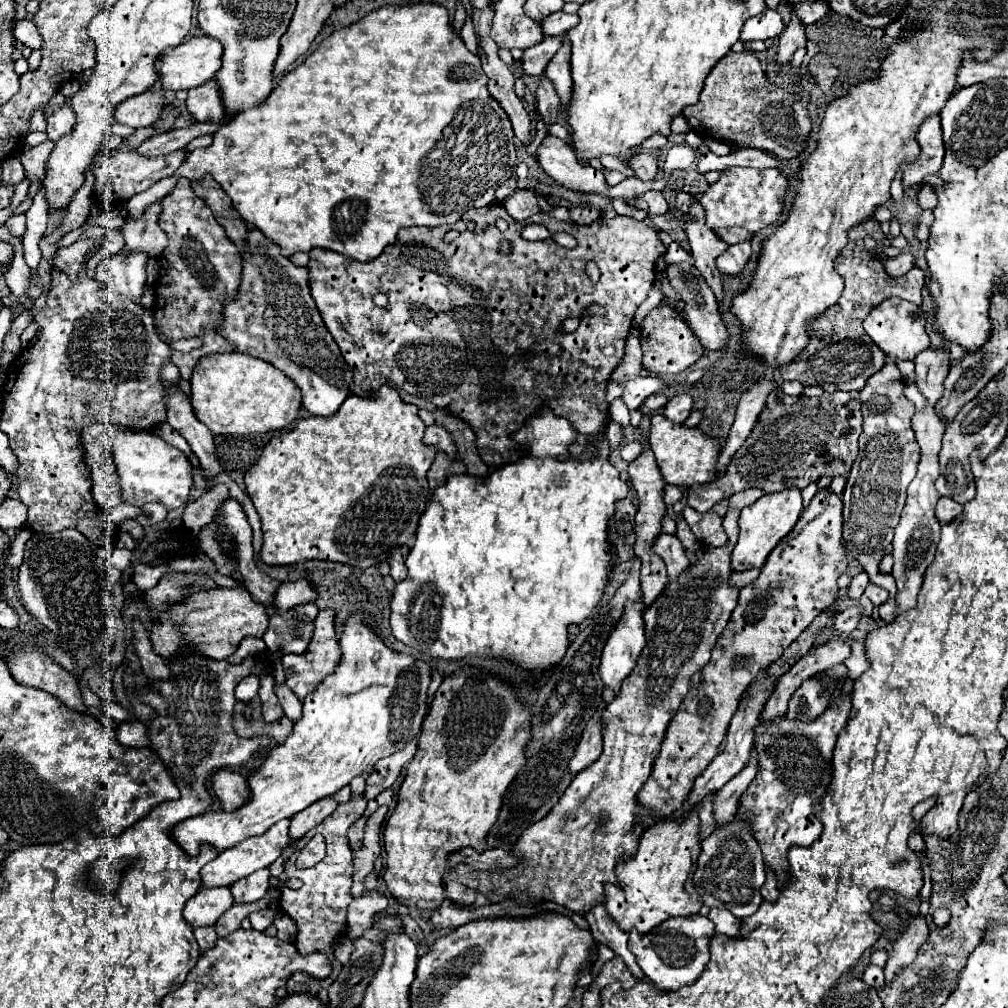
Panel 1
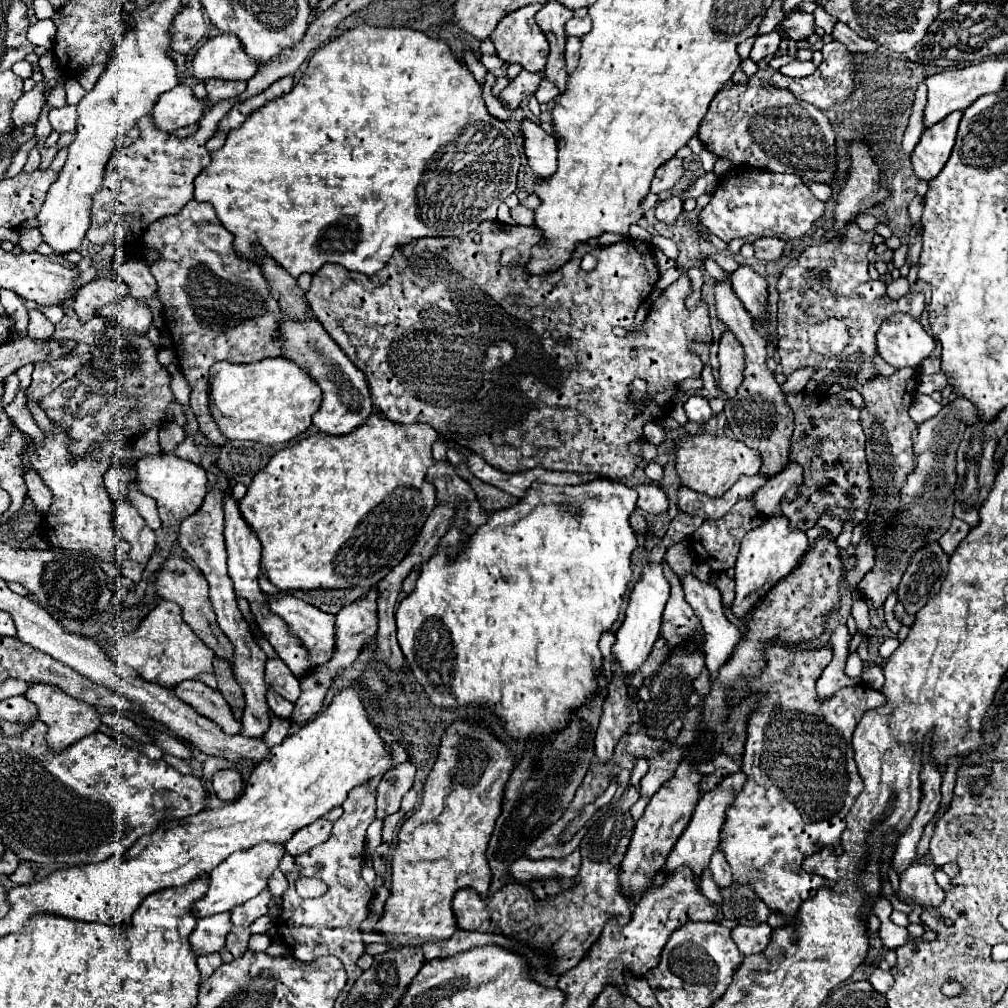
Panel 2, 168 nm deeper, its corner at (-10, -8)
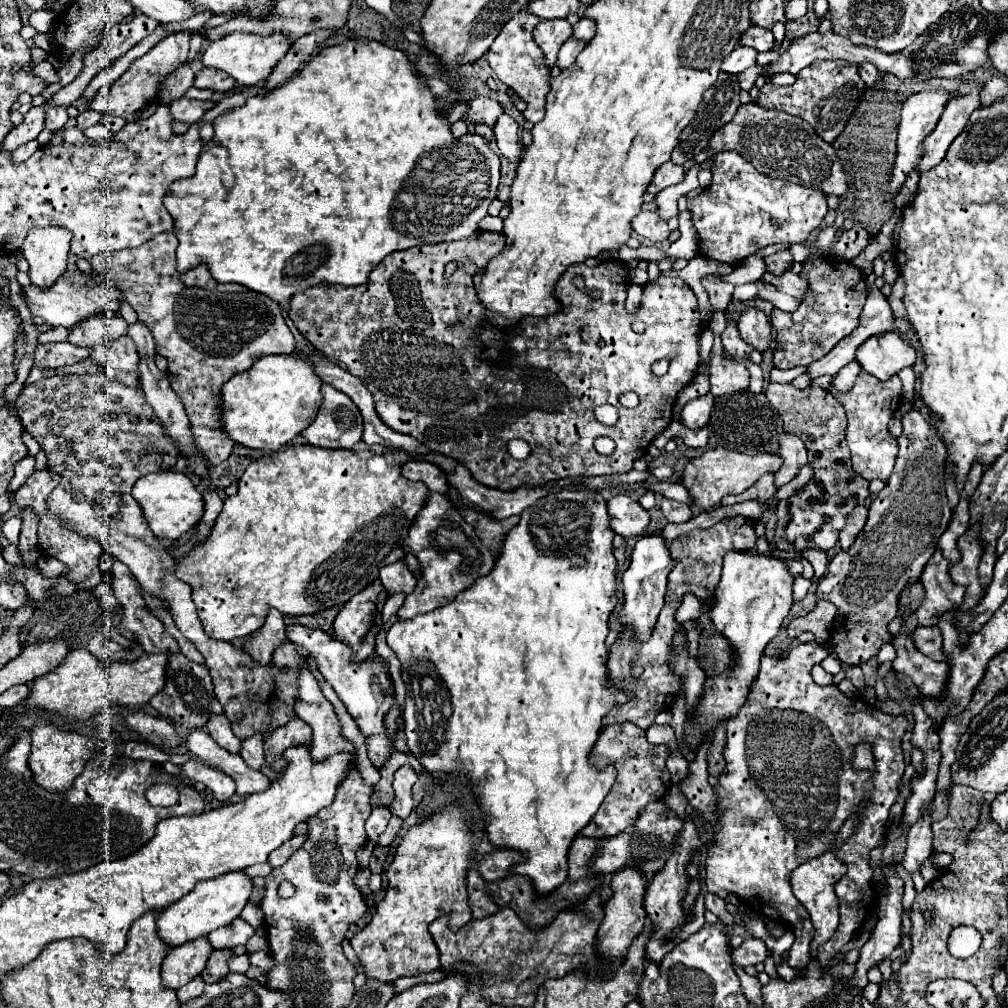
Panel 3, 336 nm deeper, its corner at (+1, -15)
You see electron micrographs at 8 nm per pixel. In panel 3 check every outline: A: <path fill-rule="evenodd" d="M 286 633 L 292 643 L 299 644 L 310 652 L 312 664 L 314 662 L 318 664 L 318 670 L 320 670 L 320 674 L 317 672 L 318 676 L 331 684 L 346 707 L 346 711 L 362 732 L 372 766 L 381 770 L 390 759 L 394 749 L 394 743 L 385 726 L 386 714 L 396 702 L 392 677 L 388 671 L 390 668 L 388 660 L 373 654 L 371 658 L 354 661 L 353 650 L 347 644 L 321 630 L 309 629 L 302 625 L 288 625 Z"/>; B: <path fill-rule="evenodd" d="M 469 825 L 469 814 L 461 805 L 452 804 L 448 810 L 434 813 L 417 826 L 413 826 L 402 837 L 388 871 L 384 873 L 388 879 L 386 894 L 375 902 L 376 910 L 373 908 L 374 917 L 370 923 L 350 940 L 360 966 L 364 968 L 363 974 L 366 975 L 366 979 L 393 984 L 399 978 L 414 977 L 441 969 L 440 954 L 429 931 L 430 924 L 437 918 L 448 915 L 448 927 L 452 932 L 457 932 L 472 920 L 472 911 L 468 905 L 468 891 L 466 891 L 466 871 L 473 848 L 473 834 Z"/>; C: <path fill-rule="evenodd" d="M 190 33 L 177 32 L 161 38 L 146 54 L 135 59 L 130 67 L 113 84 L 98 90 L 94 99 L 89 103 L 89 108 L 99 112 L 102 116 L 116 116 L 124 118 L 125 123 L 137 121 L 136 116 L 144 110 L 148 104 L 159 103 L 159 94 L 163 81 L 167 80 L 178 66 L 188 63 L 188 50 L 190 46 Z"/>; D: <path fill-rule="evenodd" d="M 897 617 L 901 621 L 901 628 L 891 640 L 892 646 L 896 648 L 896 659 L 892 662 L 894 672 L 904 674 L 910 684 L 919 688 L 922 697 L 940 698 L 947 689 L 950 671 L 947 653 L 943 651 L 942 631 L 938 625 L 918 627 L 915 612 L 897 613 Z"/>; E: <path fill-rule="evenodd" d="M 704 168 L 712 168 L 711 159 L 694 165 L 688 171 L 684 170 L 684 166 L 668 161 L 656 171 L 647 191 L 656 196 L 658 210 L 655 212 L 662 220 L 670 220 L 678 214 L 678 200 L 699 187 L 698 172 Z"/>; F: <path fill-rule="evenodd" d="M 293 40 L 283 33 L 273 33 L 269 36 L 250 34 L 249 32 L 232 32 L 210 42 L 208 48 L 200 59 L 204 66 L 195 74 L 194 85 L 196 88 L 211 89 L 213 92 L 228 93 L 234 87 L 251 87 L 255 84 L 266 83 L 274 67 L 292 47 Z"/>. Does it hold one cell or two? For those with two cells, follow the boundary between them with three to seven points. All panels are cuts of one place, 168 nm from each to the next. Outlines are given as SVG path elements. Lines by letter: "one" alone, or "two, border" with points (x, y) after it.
A: one
B: one
C: one
D: two, border (917, 626), (911, 633), (914, 646), (920, 652), (936, 661), (946, 661)
E: two, border (687, 171), (681, 181), (664, 187), (656, 196)
F: two, border (204, 67), (214, 67), (225, 71), (237, 85)

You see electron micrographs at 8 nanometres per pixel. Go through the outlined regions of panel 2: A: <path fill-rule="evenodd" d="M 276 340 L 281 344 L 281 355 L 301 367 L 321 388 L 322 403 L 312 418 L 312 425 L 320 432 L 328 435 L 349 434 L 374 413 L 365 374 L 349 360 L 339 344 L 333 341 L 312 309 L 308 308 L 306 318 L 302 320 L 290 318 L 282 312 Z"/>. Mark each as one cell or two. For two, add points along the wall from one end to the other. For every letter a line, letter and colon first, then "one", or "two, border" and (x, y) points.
A: one

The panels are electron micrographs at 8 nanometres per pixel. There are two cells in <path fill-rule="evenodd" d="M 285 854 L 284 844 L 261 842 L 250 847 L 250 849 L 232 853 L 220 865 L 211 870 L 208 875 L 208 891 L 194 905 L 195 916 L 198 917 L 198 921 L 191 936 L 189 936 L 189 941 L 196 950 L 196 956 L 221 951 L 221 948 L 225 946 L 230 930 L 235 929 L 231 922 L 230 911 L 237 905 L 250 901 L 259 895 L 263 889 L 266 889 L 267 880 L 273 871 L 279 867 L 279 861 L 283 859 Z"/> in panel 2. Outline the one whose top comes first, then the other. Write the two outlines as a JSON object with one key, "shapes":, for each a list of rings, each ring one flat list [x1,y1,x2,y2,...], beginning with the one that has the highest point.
{"shapes":[[[261,842,250,847,250,849,236,851,229,855,209,873,208,891,204,894,204,897,195,902,195,916,198,918,208,917,231,911,237,905,242,905,242,903,246,903,246,901,250,901,250,899,259,895,263,889,266,889,267,880,271,877,273,871,279,867,279,861,283,859,285,854,284,844]],[[230,911,198,918,189,936,191,946,196,950,196,956,221,951,232,929,235,929,235,926,231,922]]]}

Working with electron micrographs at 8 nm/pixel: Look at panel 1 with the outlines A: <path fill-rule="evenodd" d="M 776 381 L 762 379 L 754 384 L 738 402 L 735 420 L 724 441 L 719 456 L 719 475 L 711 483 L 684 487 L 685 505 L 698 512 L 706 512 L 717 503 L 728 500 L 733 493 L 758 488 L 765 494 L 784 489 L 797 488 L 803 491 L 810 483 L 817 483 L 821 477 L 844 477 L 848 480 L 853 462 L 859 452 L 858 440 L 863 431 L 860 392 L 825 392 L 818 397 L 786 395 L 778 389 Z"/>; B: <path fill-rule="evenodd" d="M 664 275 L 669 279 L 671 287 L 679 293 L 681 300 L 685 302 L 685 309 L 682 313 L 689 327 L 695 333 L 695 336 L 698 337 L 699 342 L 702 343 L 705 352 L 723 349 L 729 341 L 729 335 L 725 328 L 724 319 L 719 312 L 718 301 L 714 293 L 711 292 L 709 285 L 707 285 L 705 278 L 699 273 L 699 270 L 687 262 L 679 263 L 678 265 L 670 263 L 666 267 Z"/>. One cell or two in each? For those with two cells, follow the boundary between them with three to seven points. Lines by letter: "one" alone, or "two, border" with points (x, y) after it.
A: two, border (777, 389), (766, 397), (764, 407), (752, 429), (732, 455), (724, 473), (719, 475)
B: one

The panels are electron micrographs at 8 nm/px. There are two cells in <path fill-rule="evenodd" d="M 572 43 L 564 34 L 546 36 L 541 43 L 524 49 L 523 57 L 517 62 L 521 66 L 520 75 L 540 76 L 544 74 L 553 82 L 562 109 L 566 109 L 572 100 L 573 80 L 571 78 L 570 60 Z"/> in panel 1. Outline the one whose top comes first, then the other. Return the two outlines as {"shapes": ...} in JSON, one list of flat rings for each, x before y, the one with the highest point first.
{"shapes":[[[564,34,546,36,541,43,529,49,524,49,523,57,517,62,518,69,521,66,520,75,540,76,564,41]],[[564,36,561,48,557,50,549,64,547,64,544,76,553,82,558,97,561,98,562,109,566,109,572,100,573,80,571,78,570,60,572,43,569,37]]]}

